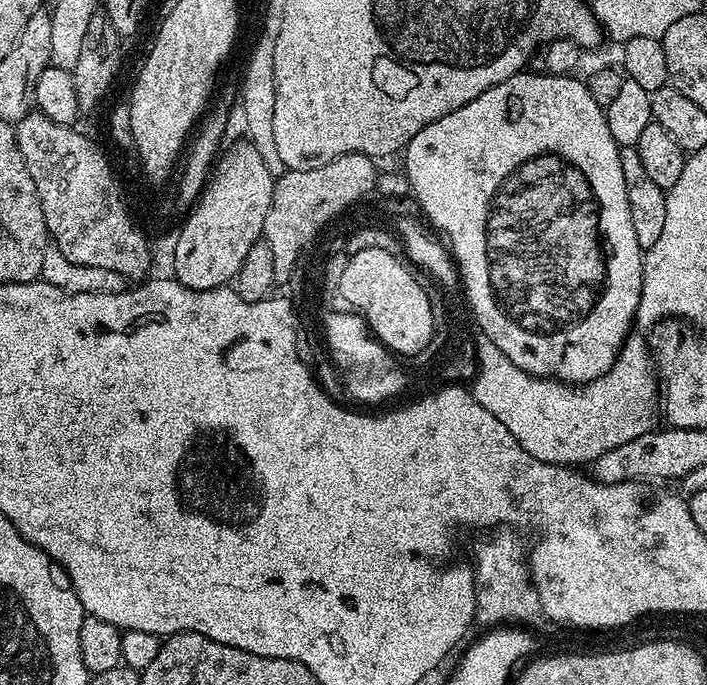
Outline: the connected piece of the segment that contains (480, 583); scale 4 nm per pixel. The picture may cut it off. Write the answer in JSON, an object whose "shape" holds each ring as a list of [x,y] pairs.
{"shape":[[[496,530],[489,540],[480,540],[476,544],[476,581],[475,623],[484,626],[527,625],[542,612],[538,590],[532,582],[532,573],[526,563],[526,548],[520,545],[515,531]]]}

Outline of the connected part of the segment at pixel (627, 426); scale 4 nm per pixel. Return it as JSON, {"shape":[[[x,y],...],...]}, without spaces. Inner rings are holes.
{"shape":[[[486,337],[476,341],[476,356],[476,374],[470,384],[472,398],[480,403],[481,408],[490,410],[490,414],[494,414],[494,418],[498,418],[498,422],[514,434],[518,446],[522,446],[526,454],[538,458],[538,462],[565,466],[591,465],[593,460],[602,458],[602,454],[614,450],[614,446],[623,446],[626,442],[634,442],[634,438],[642,434],[656,431],[662,416],[662,392],[658,387],[657,373],[648,372],[650,352],[645,341],[643,344],[635,338],[625,340],[623,359],[613,364],[610,372],[575,386],[562,380],[532,376],[514,366],[514,362],[510,362],[510,358],[506,358],[506,354],[502,354],[502,350],[498,350],[498,346]]]}

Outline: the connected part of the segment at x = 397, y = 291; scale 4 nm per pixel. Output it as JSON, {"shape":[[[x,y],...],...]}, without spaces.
{"shape":[[[366,249],[350,258],[341,276],[347,300],[353,300],[356,308],[361,308],[360,316],[372,336],[388,340],[392,352],[396,348],[420,348],[424,336],[433,337],[435,334],[430,298],[414,272],[412,277],[411,271],[413,269],[403,259],[386,254],[386,250]]]}

